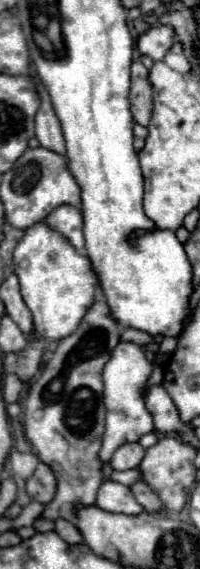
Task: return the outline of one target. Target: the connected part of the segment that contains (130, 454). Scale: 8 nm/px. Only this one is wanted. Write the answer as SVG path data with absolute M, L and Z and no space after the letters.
M138 442L124 444L114 452L110 466L114 470L132 470L132 468L138 468L142 458L144 458L144 448Z

